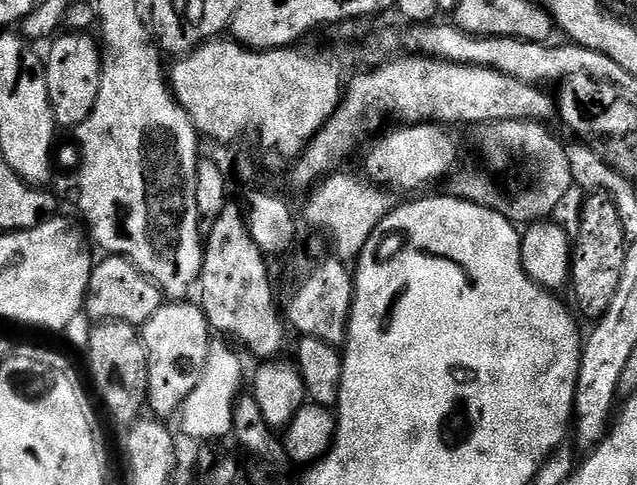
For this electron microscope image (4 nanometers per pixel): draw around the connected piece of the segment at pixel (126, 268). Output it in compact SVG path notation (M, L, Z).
M103 256L103 259L96 261L89 276L89 284L86 296L85 314L92 319L92 323L100 322L124 322L130 326L141 328L149 320L149 316L153 316L153 312L157 312L157 308L163 306L165 299L161 293L149 279L144 278L140 270L133 265L128 258L118 256Z

